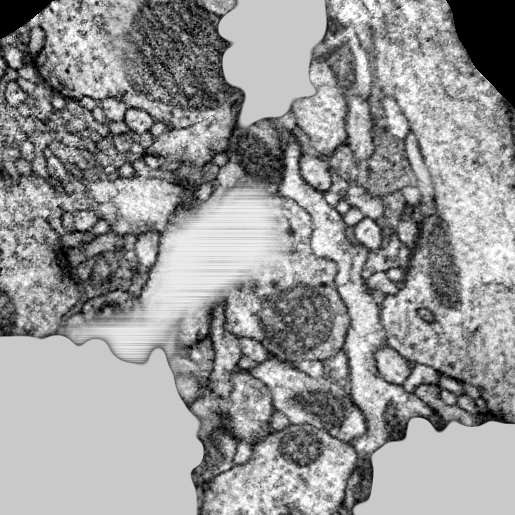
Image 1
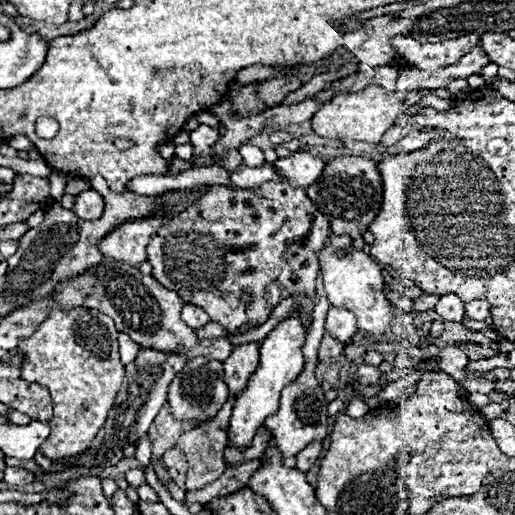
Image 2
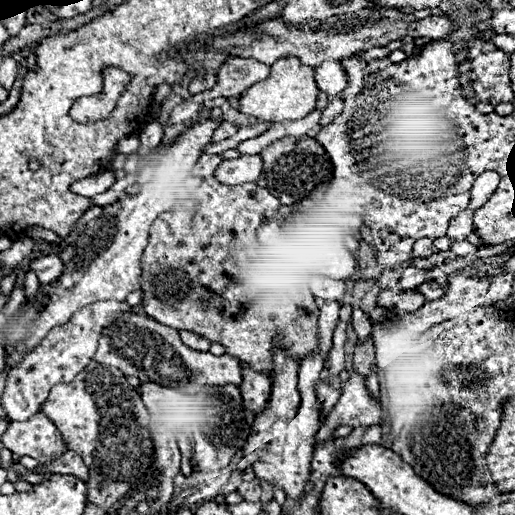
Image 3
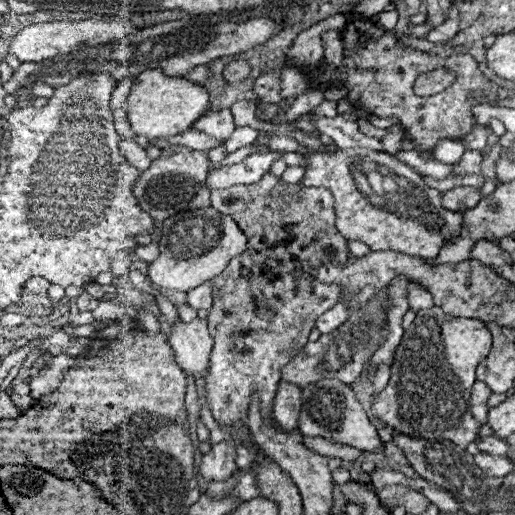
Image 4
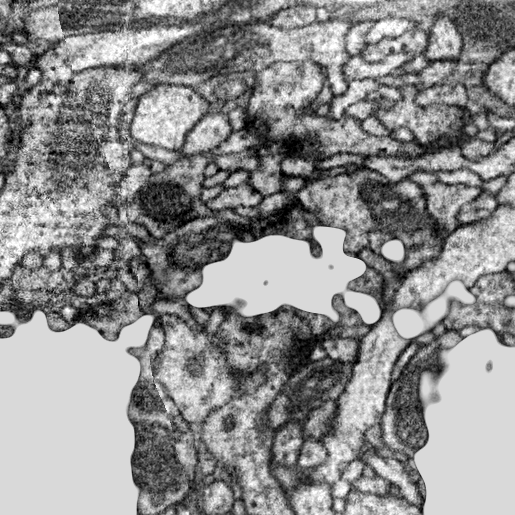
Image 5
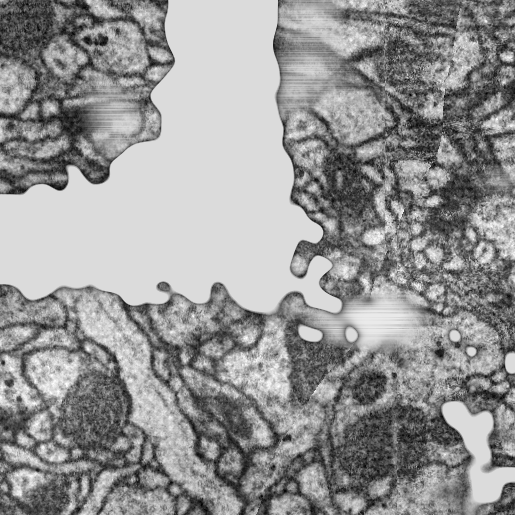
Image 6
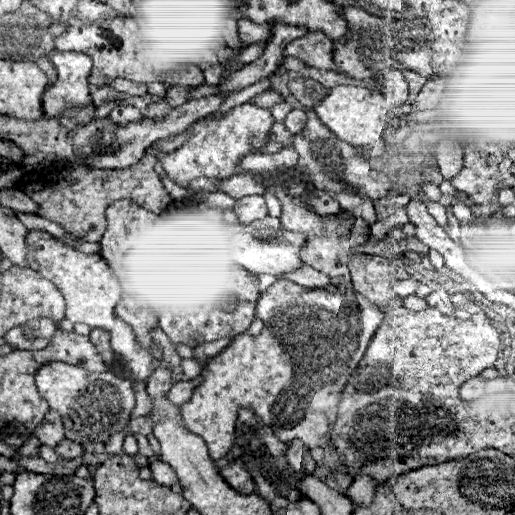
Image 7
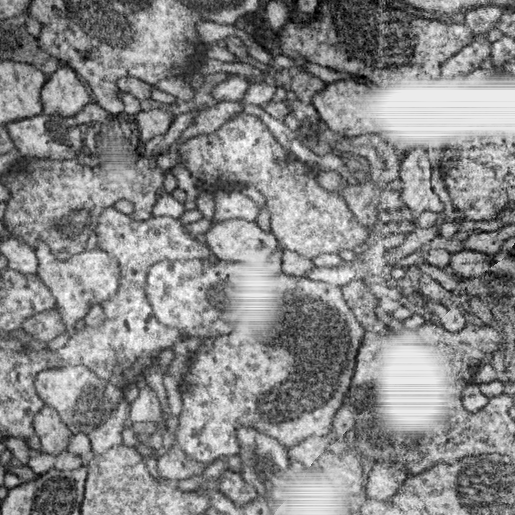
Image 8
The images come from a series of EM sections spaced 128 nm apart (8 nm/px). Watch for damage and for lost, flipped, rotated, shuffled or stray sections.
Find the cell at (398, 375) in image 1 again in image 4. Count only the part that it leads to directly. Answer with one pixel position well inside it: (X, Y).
(460, 200)

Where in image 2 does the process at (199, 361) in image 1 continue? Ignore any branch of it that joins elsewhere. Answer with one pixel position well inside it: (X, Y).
(198, 394)

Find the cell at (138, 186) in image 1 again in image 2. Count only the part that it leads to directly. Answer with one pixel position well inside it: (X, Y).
(353, 281)

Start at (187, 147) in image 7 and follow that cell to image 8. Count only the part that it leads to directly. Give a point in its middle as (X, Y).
(312, 221)

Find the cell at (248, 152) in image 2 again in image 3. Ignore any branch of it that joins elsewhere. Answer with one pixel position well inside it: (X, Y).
(206, 167)

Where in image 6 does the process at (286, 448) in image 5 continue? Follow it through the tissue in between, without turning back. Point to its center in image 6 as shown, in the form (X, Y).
(231, 467)

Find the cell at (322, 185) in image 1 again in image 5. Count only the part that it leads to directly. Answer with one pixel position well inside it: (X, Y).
(245, 195)

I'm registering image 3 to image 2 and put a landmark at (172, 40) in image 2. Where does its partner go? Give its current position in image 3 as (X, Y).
(80, 79)

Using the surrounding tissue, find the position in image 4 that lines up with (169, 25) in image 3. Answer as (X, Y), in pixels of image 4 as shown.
(252, 6)

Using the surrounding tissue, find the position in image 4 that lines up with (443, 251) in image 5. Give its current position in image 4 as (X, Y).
(439, 235)

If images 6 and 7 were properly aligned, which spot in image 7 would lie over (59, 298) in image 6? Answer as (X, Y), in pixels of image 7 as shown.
(62, 297)

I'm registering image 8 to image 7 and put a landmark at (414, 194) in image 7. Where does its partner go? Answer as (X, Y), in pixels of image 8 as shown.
(402, 218)

